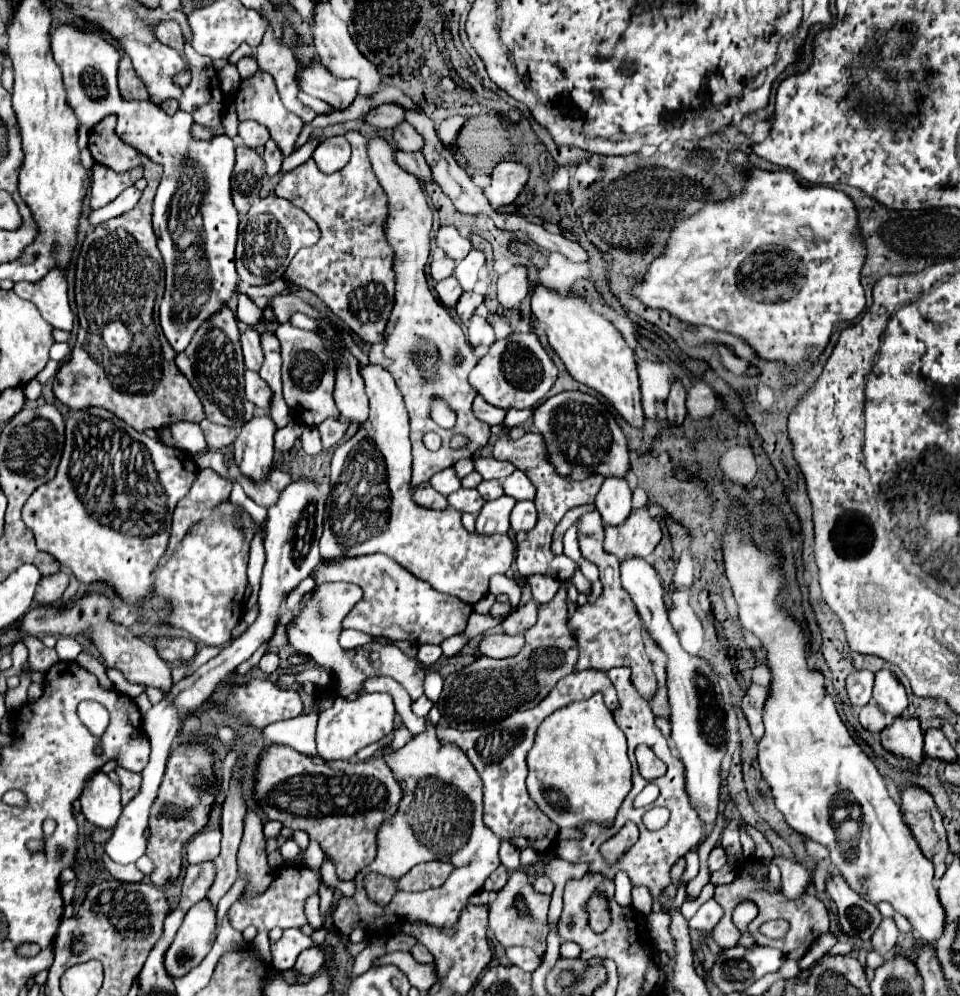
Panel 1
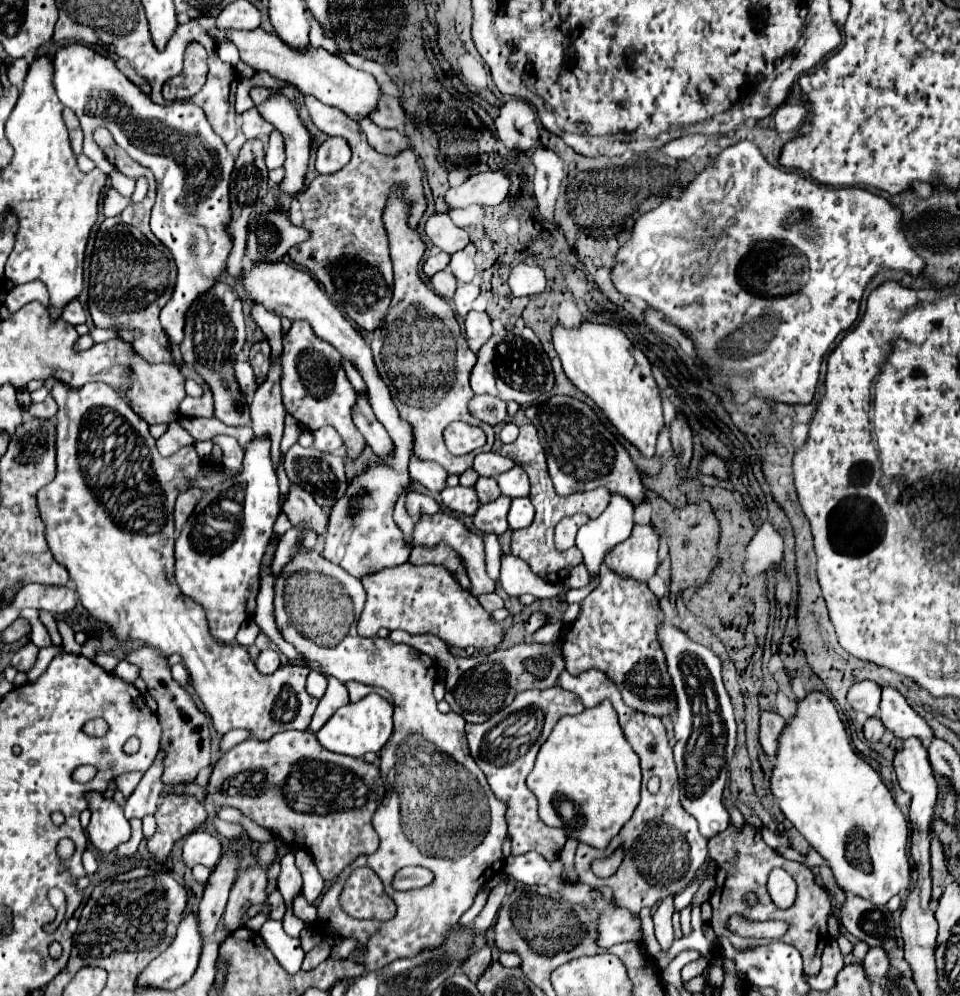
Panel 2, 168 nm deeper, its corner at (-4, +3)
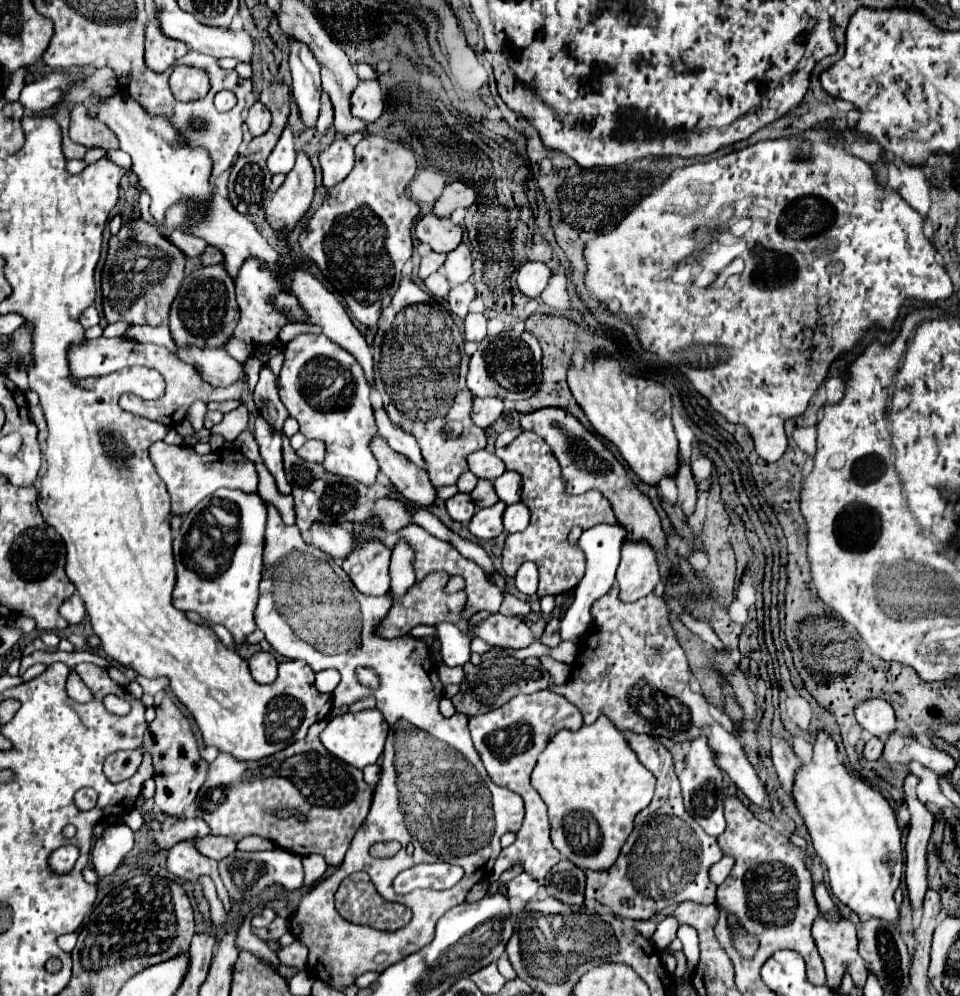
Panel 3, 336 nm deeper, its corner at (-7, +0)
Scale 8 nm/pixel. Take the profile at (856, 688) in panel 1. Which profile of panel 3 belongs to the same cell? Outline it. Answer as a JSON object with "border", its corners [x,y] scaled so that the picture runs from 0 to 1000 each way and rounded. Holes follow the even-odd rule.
{"border":[[[903,701],[891,709],[893,725],[909,739],[922,741],[932,733],[932,715],[920,701]]]}

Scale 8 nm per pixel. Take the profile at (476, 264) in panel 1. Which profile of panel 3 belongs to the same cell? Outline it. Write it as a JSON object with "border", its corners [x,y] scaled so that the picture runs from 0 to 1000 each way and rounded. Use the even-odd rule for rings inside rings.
{"border":[[[489,245],[476,247],[464,261],[464,273],[470,285],[482,285],[493,275],[493,257]]]}

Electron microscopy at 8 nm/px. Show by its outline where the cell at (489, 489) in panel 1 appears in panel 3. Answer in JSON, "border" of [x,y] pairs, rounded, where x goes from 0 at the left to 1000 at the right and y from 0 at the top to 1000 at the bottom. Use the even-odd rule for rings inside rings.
{"border":[[[499,482],[495,492],[491,494],[491,500],[497,506],[497,510],[507,510],[507,508],[514,508],[516,504],[520,504],[518,494],[509,482]]]}

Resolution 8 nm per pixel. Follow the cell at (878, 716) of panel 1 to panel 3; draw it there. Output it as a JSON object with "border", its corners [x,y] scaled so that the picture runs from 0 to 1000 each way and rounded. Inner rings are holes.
{"border":[[[907,739],[901,747],[901,753],[899,753],[899,759],[903,763],[914,763],[918,761],[918,755],[920,755],[920,743],[914,741],[914,739]]]}

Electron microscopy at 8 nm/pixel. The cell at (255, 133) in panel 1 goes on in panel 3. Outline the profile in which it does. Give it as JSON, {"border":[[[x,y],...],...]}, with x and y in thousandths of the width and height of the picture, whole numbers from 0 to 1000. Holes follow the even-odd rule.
{"border":[[[270,100],[259,108],[257,127],[259,127],[259,133],[261,133],[264,139],[276,135],[280,131],[280,127],[282,127],[282,114]]]}

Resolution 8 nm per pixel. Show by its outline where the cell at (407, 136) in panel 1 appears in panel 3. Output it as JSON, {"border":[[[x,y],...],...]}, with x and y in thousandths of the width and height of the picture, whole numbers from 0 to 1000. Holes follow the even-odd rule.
{"border":[[[374,82],[370,94],[366,96],[366,112],[382,122],[391,122],[399,116],[403,108],[401,92],[395,82]]]}

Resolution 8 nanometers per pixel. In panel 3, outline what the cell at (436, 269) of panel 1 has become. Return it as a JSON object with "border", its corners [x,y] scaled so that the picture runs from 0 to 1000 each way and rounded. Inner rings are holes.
{"border":[[[447,253],[445,257],[439,259],[439,269],[436,269],[436,277],[439,279],[445,279],[447,275],[455,273],[464,263],[464,257],[461,255],[455,255],[455,253]]]}

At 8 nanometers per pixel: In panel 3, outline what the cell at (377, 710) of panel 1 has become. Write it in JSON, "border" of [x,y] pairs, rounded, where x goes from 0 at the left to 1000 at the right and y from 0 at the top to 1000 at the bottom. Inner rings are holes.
{"border":[[[382,711],[382,713],[376,713],[372,717],[361,715],[357,719],[343,721],[341,731],[334,735],[334,745],[347,759],[351,759],[357,765],[376,773],[382,767],[389,767],[395,763],[395,759],[399,757],[399,751],[401,751],[403,735],[405,735],[405,731],[403,731],[399,717],[393,711]]]}

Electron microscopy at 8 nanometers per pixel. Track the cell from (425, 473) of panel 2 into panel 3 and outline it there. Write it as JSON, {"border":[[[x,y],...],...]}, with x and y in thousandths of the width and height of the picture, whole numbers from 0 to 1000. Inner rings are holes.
{"border":[[[399,408],[389,410],[389,414],[391,414],[391,424],[393,424],[393,430],[395,430],[395,436],[403,442],[403,446],[411,454],[424,458],[432,468],[436,468],[439,472],[445,474],[445,466],[443,466],[443,462],[439,458],[439,452],[436,452],[434,442],[428,440],[428,436],[420,434],[416,428],[411,428],[411,424],[403,418],[403,414],[401,414]]]}

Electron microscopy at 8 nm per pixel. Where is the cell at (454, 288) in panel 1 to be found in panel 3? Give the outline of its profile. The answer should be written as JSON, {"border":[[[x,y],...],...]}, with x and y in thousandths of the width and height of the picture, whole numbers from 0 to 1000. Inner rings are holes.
{"border":[[[453,273],[447,279],[443,279],[443,287],[445,287],[447,295],[453,299],[464,299],[468,295],[468,289],[470,289],[461,273]]]}

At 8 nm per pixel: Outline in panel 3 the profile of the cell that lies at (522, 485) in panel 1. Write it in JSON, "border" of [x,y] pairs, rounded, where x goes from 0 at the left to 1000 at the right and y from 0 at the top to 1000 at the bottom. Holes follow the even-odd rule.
{"border":[[[528,472],[526,476],[522,476],[522,478],[516,482],[514,488],[516,488],[516,492],[518,492],[518,498],[520,498],[526,506],[543,504],[543,476]]]}

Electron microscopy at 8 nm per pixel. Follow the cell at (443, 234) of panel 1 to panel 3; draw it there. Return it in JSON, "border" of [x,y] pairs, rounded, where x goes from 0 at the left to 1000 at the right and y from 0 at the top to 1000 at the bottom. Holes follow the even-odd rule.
{"border":[[[443,215],[434,227],[432,237],[436,243],[443,243],[453,253],[470,253],[482,243],[480,227],[472,225],[468,219],[455,219],[453,215]]]}

